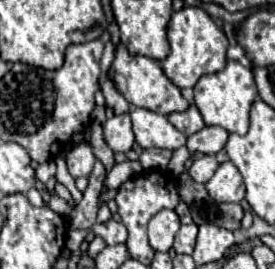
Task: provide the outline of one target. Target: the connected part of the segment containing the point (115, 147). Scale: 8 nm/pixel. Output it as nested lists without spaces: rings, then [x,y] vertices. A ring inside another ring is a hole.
[[[130,113],[114,115],[112,119],[106,119],[102,127],[104,127],[104,139],[112,151],[126,153],[134,145],[134,131],[132,131]]]

